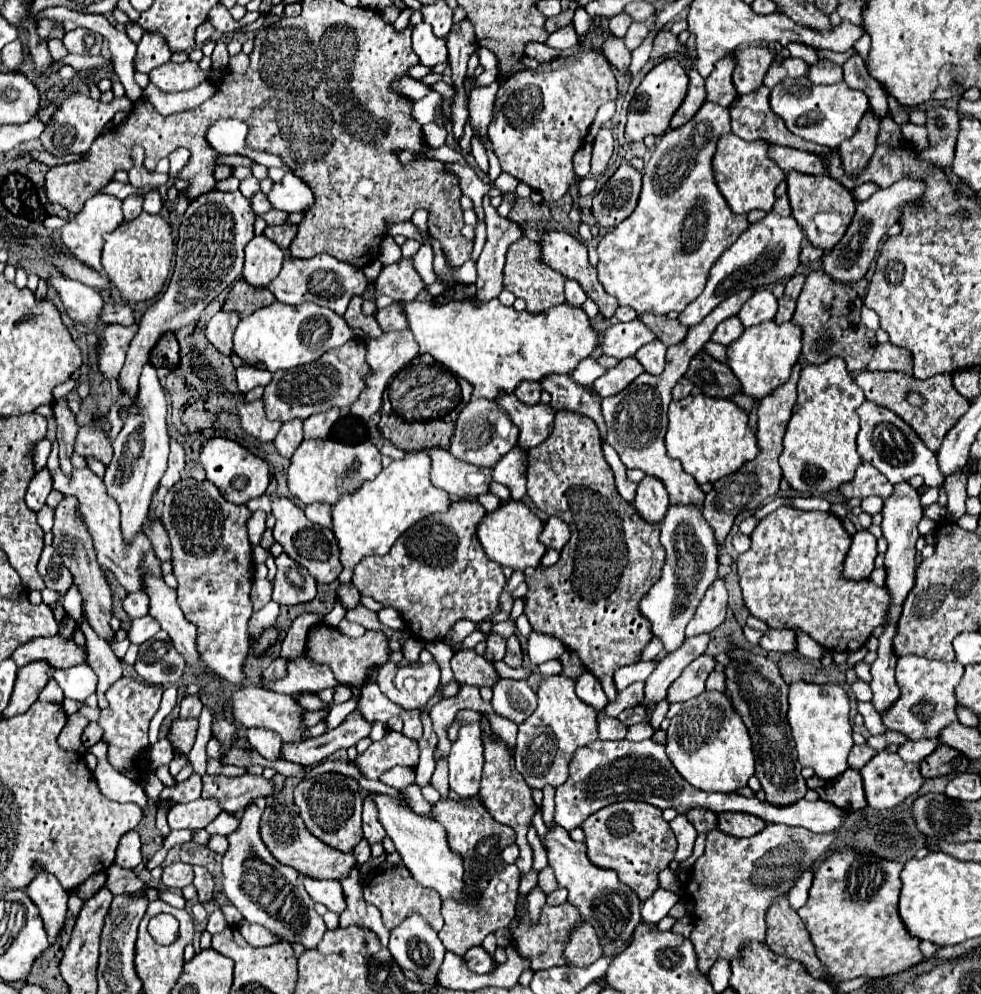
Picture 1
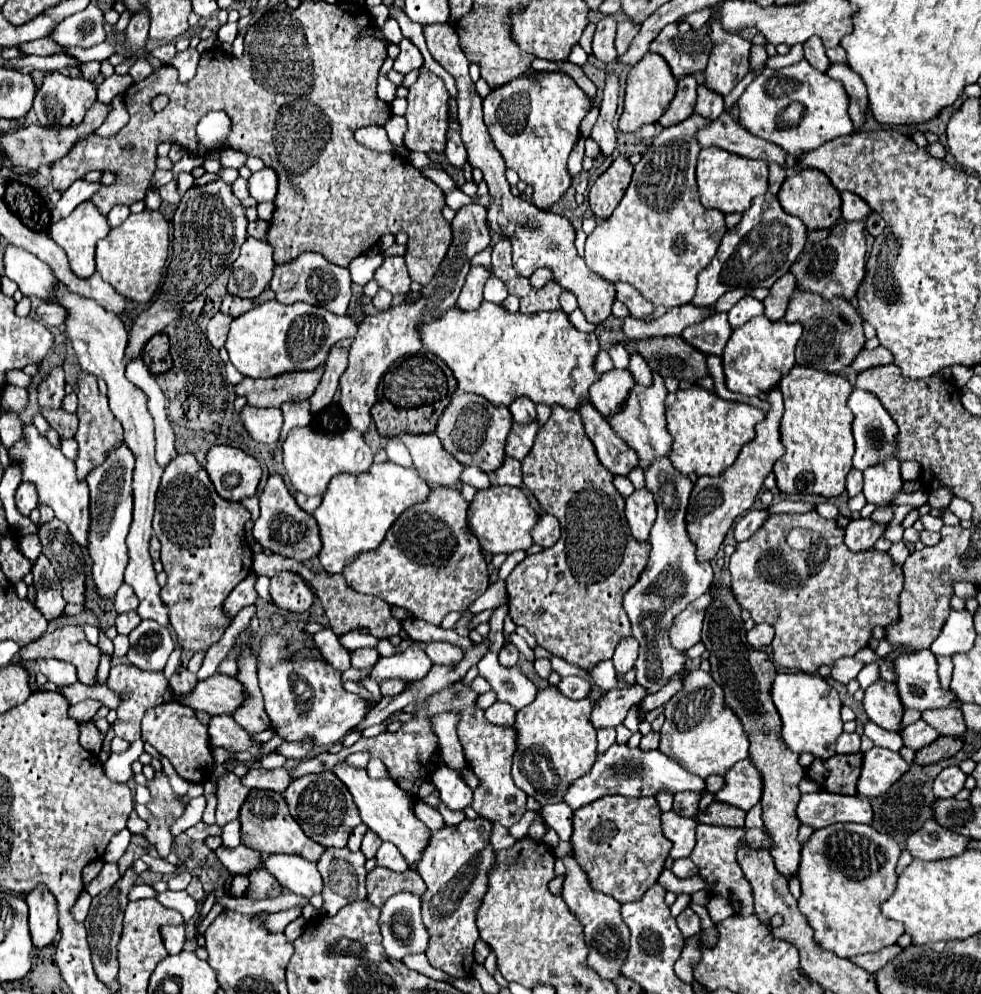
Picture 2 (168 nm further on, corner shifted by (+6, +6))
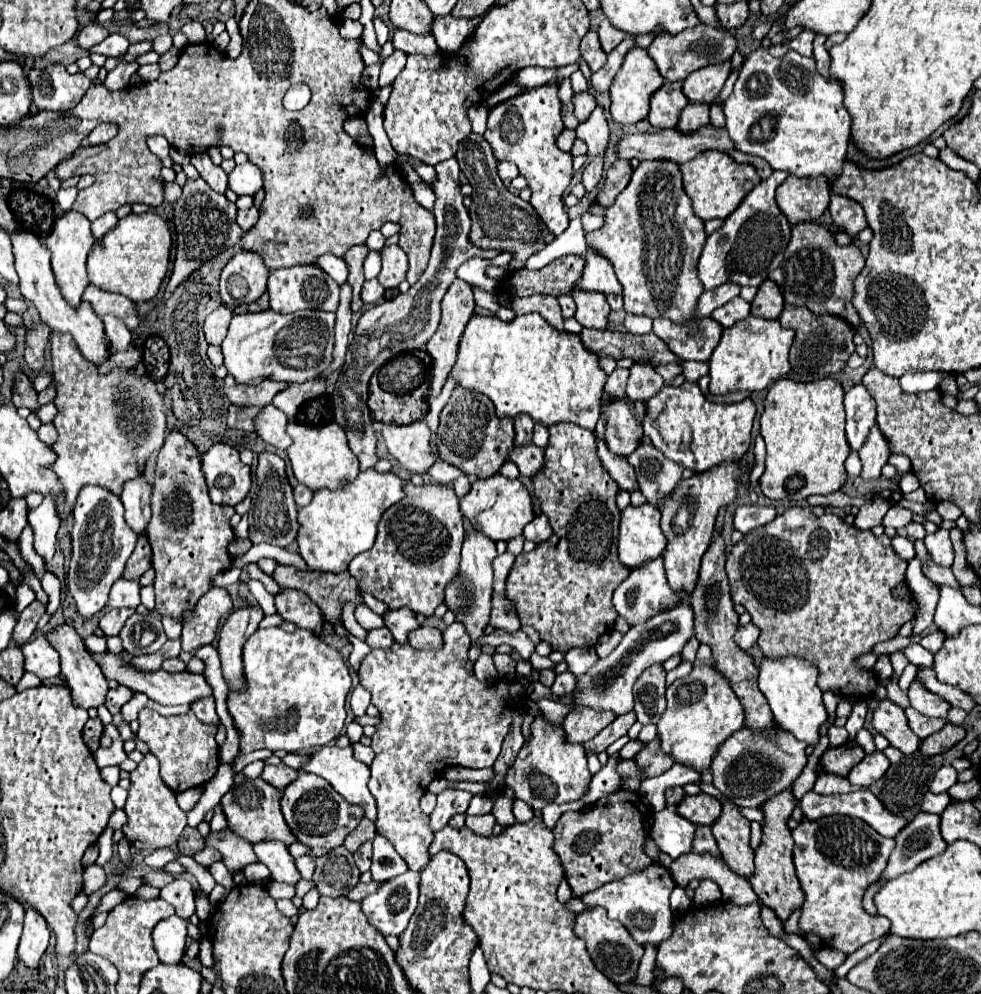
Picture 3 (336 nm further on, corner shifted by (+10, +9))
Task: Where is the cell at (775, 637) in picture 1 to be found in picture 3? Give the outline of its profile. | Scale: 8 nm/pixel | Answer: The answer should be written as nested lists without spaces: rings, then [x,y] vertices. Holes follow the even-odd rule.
[[[748,623],[744,627],[738,627],[738,631],[734,633],[734,641],[740,649],[750,649],[752,645],[756,645],[756,637],[760,635],[760,629],[756,629],[756,625]]]

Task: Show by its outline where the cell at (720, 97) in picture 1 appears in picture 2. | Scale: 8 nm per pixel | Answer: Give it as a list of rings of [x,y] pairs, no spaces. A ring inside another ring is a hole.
[[[702,82],[698,86],[698,102],[696,102],[696,112],[702,116],[708,116],[716,120],[724,112],[724,98],[716,94],[714,90],[708,90],[708,86]]]

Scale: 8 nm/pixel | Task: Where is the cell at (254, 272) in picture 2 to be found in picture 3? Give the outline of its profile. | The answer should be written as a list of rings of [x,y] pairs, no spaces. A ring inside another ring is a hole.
[[[236,253],[220,277],[220,299],[228,307],[256,301],[266,291],[268,269],[258,253]]]

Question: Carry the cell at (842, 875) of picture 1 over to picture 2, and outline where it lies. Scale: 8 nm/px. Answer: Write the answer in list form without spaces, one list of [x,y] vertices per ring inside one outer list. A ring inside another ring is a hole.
[[[832,824],[814,830],[808,844],[802,846],[798,878],[802,896],[798,910],[814,930],[814,940],[840,958],[854,958],[868,952],[880,952],[898,942],[904,926],[882,916],[880,904],[896,888],[896,864],[902,848],[868,824]]]

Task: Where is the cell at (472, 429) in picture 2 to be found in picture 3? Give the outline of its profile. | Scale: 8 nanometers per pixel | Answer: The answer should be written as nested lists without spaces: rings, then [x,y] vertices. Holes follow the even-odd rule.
[[[456,387],[448,405],[440,413],[440,427],[436,433],[440,459],[458,467],[466,475],[486,479],[496,475],[508,461],[508,453],[514,447],[514,421],[510,417],[496,417],[494,405],[482,393]]]

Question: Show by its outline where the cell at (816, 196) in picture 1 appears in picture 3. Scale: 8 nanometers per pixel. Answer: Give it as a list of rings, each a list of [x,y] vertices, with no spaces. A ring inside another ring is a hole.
[[[788,175],[788,179],[776,189],[776,203],[788,221],[814,221],[830,203],[830,185],[824,177],[800,179]]]

